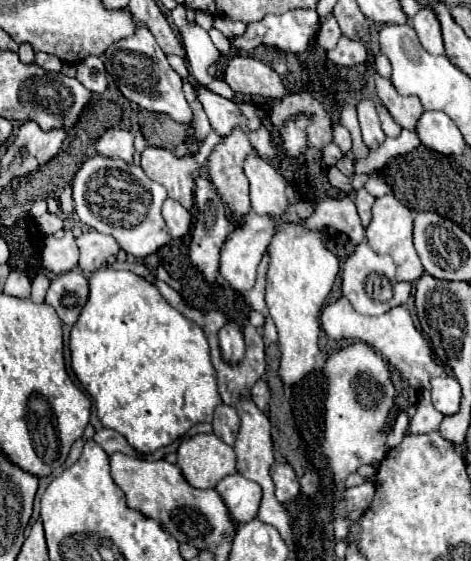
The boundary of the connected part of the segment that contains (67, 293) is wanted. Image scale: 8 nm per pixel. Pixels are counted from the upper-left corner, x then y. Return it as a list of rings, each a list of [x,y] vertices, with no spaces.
[[[71,270],[59,276],[53,276],[53,282],[47,290],[45,302],[55,308],[63,324],[73,326],[87,302],[89,284],[81,270]]]

